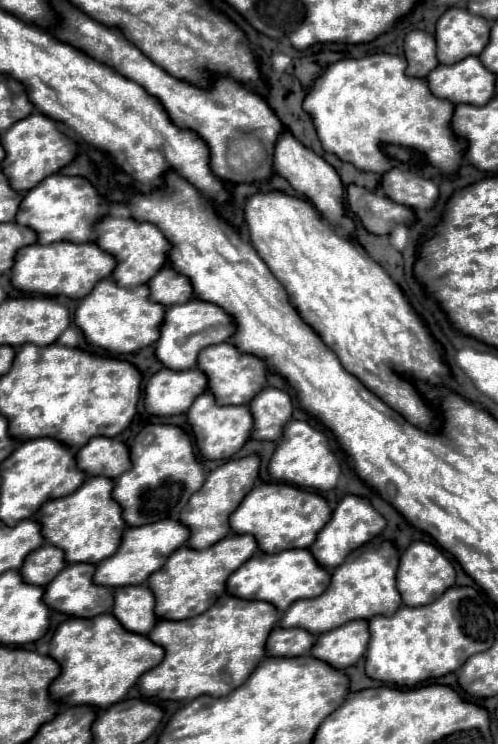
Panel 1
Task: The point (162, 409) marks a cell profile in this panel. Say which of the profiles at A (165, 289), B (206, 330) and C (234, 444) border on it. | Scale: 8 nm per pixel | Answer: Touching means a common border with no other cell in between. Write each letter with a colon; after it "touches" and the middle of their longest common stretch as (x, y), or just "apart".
A: apart
B: touches (179, 369)
C: touches (195, 398)

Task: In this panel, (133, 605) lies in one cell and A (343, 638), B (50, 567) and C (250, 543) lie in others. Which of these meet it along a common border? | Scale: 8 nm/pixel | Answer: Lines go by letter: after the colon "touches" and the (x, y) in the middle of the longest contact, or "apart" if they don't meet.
A: apart
B: apart
C: touches (154, 600)

